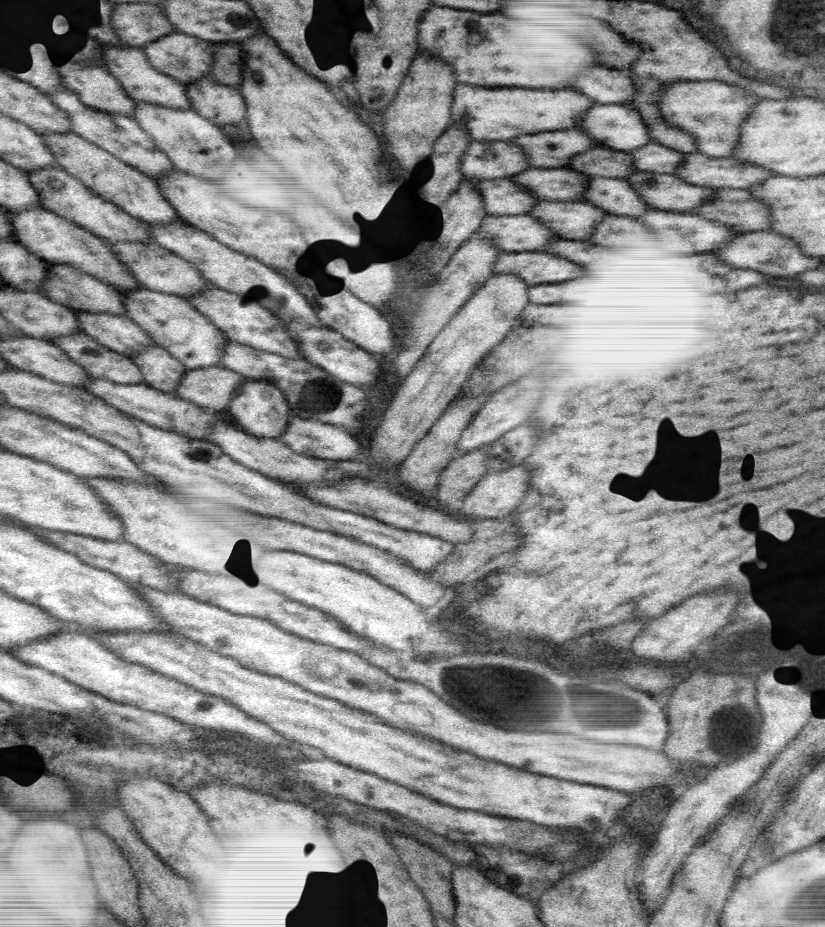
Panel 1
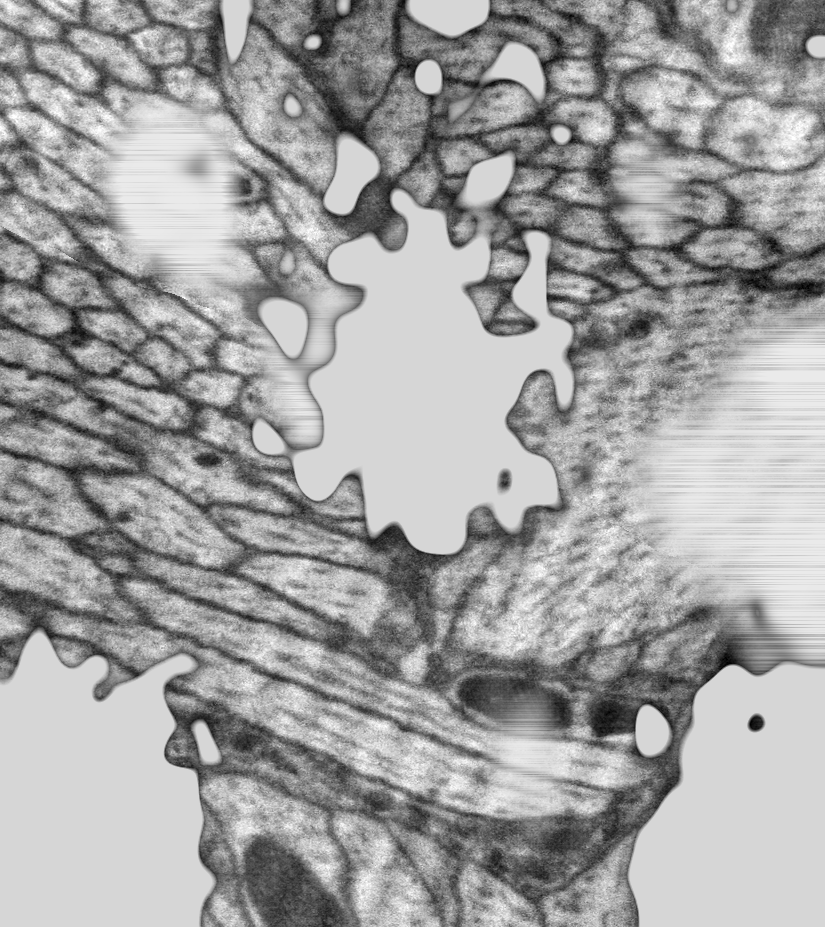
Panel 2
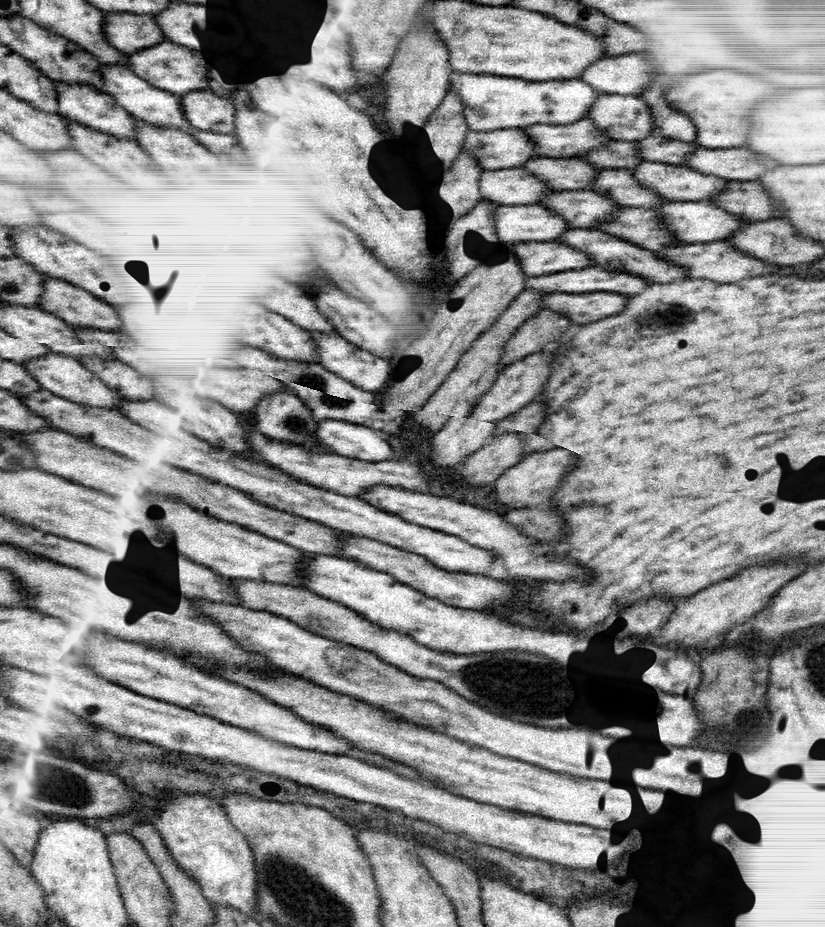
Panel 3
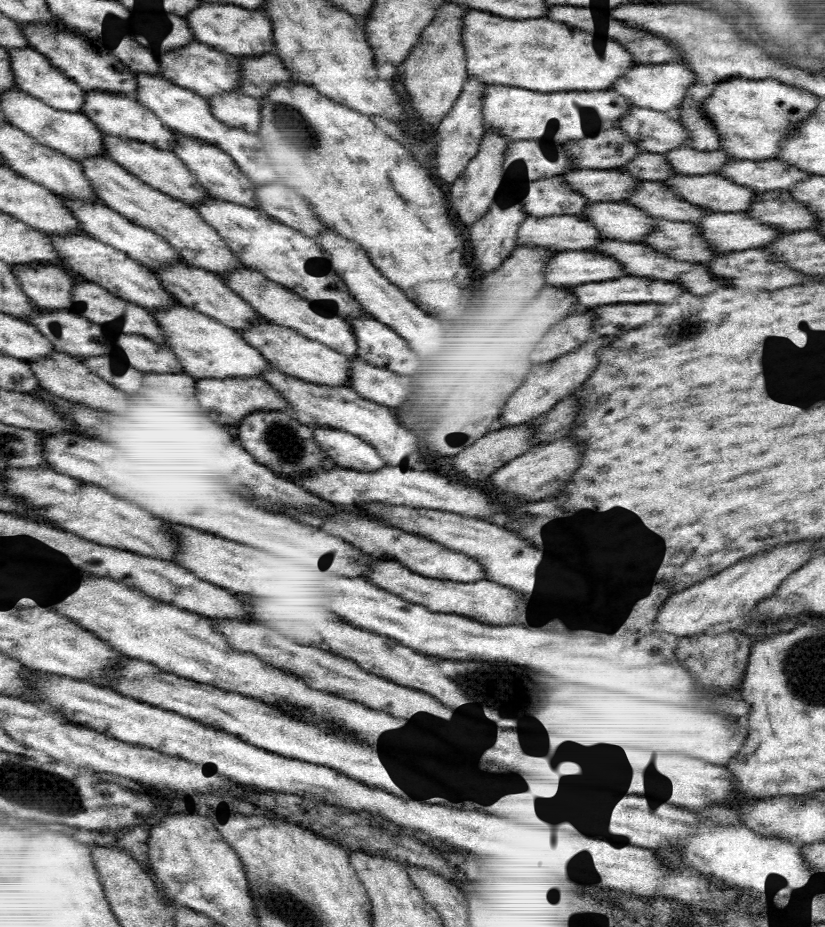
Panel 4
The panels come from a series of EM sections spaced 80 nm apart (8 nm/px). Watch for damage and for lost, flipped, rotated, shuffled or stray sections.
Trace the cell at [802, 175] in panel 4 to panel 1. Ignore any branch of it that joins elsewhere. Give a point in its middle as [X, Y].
[728, 173]

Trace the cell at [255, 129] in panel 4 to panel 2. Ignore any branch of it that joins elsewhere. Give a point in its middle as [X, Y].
[186, 83]

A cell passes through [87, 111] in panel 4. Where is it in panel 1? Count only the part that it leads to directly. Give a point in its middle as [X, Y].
[95, 87]

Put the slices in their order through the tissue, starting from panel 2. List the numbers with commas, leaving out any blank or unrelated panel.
2, 1, 3, 4

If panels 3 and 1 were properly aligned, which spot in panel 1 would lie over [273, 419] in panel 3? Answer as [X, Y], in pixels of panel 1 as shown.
[254, 424]

